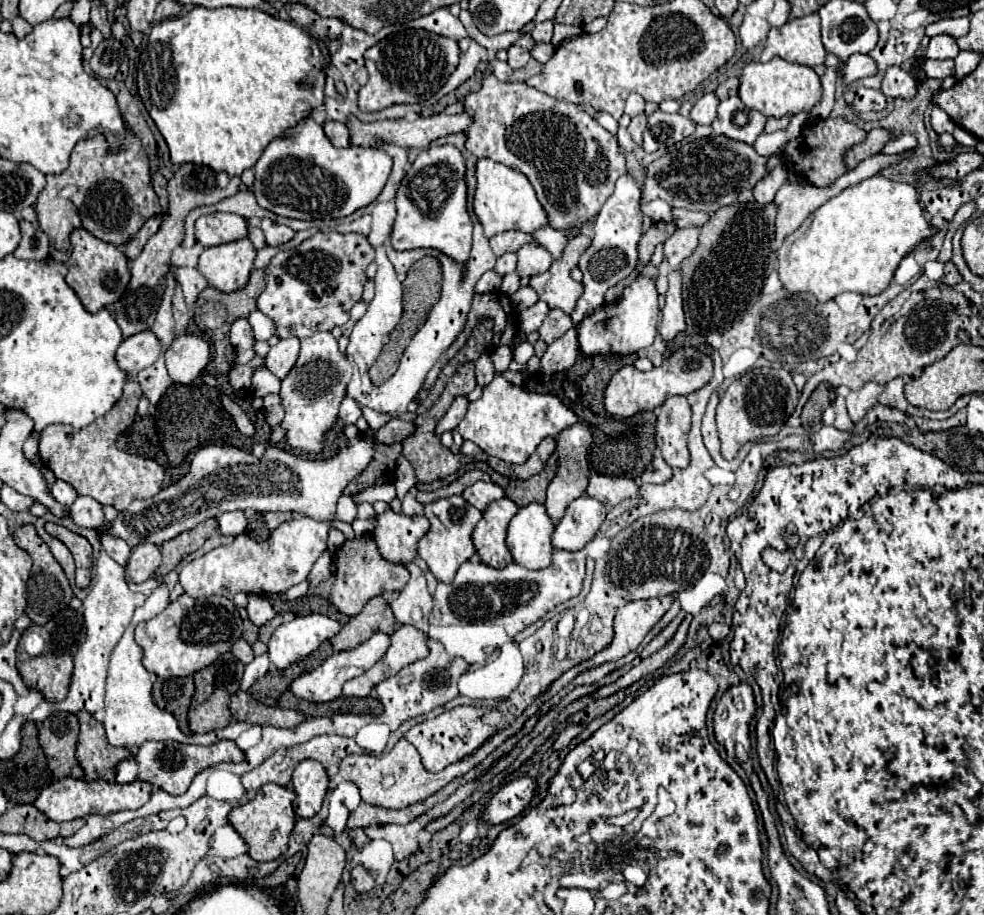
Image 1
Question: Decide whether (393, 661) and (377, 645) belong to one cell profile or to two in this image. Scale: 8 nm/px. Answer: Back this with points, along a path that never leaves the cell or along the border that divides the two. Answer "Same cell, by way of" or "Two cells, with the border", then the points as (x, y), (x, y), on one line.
Two cells, with the border (342, 696), (343, 687), (347, 681), (363, 675), (365, 671), (371, 669), (377, 661), (380, 661), (385, 656), (391, 644), (390, 636)

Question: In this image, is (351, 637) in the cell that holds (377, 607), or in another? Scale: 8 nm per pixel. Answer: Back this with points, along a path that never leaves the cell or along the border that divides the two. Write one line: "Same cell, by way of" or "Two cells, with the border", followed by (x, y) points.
Same cell, by way of (362, 622)

